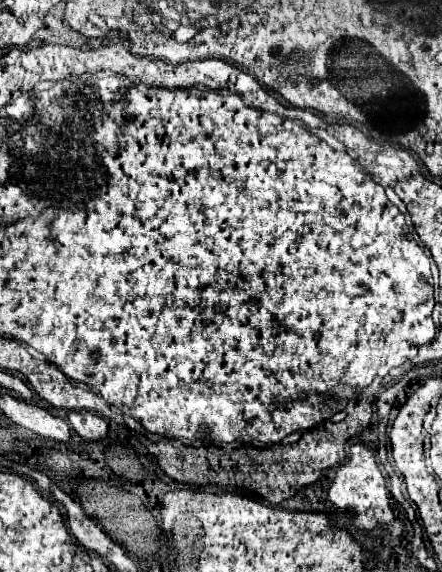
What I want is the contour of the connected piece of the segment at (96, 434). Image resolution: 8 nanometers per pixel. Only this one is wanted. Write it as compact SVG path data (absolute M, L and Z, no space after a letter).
M71 411L69 425L87 441L103 441L109 437L109 423L91 411Z

